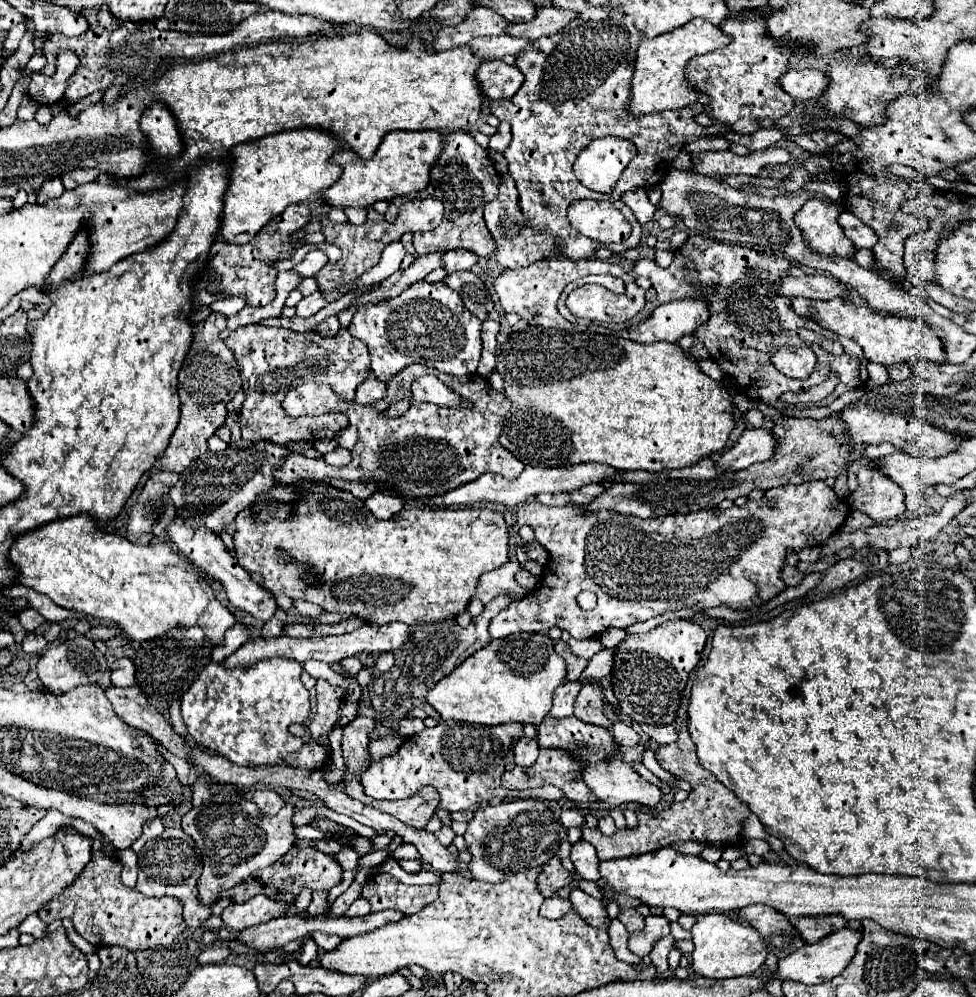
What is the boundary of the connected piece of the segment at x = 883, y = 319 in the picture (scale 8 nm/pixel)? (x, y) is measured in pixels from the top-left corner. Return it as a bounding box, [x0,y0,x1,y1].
[792,297,946,365]

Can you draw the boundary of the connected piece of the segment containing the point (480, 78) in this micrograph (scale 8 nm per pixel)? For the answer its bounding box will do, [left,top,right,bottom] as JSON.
[476,61,524,99]

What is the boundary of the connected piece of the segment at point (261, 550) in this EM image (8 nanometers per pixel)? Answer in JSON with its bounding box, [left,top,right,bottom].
[234,481,508,633]

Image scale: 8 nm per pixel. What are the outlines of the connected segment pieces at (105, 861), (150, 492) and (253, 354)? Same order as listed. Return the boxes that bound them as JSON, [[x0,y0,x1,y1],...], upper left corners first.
[[40,851,188,951],[126,471,180,545],[224,325,370,445]]

